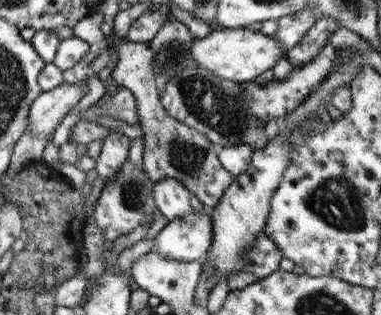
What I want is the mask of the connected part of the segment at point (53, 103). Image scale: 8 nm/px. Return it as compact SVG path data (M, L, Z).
M52 81L48 90L40 92L36 99L30 104L27 115L27 129L29 129L36 137L47 137L53 133L54 128L59 124L59 121L64 117L68 110L78 103L78 100L87 92L87 81L68 85L66 83L59 84Z

